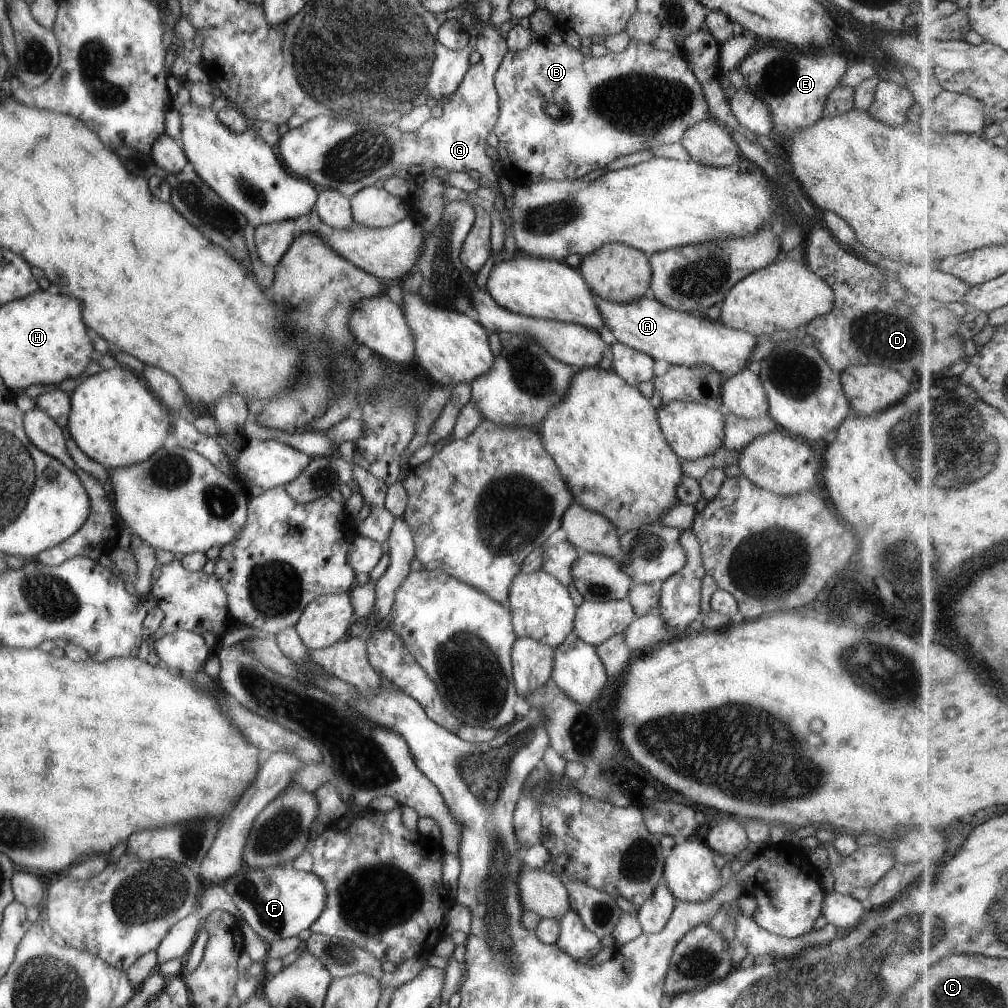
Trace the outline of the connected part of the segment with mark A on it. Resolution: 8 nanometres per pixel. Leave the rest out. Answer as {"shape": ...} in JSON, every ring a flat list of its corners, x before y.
{"shape":[[596,295,594,298,597,299,602,318,606,318,610,340,622,343,638,352,642,351,652,360,669,362,670,365,687,367,708,365,720,374,729,370,732,376,746,368,755,346,765,339,727,327,720,320,713,321,708,316,674,310,649,295,640,298,638,302,630,303,606,302]]}

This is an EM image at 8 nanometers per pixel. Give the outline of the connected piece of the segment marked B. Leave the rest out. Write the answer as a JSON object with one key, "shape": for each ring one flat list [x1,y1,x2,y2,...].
{"shape":[[538,40,530,43,522,50,512,50,509,48,500,61,500,66,497,68,494,76,495,87,499,96,499,115,498,122,495,124,493,131,499,138,497,151,501,170,503,171,503,179,505,182,511,181,513,185,524,185,525,183,536,183,542,180,553,179,577,180,589,174,592,170,604,168,619,156,629,155,636,151,650,151,651,148,657,146,679,143,682,141,686,130,689,130,694,124,712,117,704,98,702,84,694,76,692,70,688,68,687,61,677,52,671,53,657,49,653,43,646,44,631,40,622,52,615,53,610,51,605,56,594,57,592,55,584,56,580,49,571,47,565,42,556,45,548,40]]}

